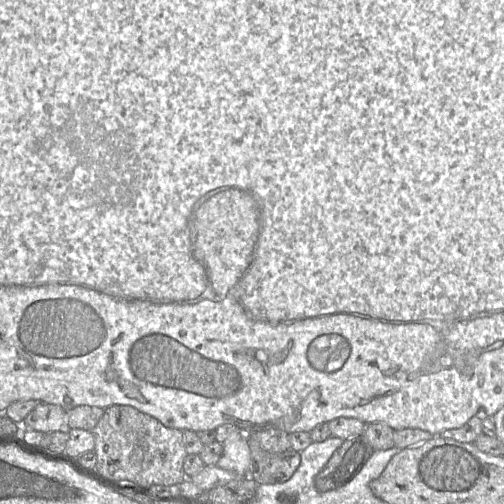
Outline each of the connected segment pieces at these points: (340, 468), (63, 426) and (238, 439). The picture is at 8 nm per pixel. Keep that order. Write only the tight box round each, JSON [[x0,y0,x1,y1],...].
[[315,434,373,492],[22,403,67,433],[216,431,251,477]]

